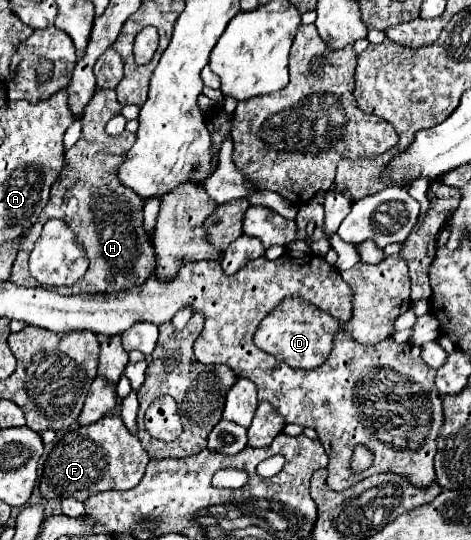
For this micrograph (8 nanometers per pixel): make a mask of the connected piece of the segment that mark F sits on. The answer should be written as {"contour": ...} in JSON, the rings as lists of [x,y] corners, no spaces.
{"contour":[[[103,416],[93,424],[77,426],[69,430],[49,452],[43,464],[41,496],[55,498],[79,498],[87,500],[93,494],[107,490],[129,490],[145,474],[149,454],[143,450],[137,436],[133,436],[119,416]]]}

